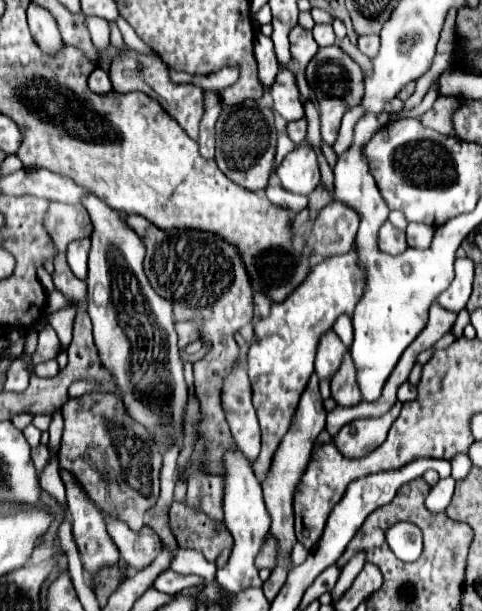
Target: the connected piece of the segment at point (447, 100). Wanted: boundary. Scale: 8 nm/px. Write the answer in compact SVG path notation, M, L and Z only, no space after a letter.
M439 96L429 112L425 112L419 120L427 128L433 128L441 134L451 134L453 132L453 122L451 116L453 112L463 104L463 98L457 96Z

